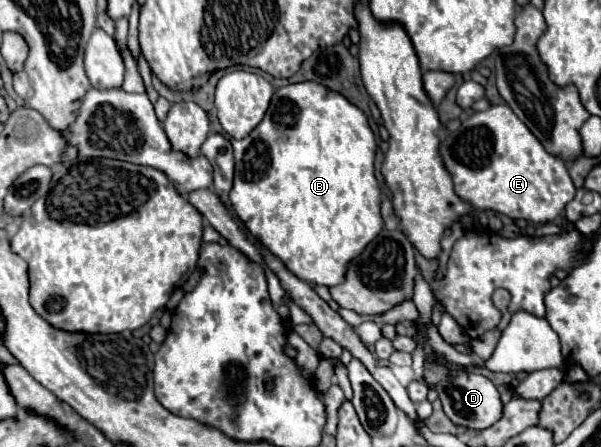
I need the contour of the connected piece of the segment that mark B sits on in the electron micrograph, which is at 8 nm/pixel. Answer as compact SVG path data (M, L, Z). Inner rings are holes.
M286 84L272 94L266 116L246 138L228 140L232 142L236 158L230 202L238 218L246 222L246 230L272 254L278 254L278 258L286 262L286 268L298 274L298 278L328 288L342 282L350 258L356 258L384 228L380 216L382 192L374 176L376 138L366 114L340 92L328 90L324 84Z

